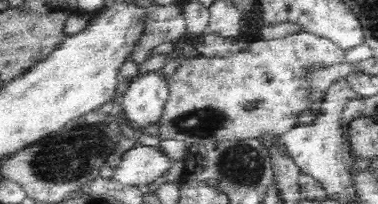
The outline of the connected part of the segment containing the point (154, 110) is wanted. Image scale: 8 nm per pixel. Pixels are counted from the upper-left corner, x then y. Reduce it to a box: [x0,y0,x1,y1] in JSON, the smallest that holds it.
[121,70,169,130]

